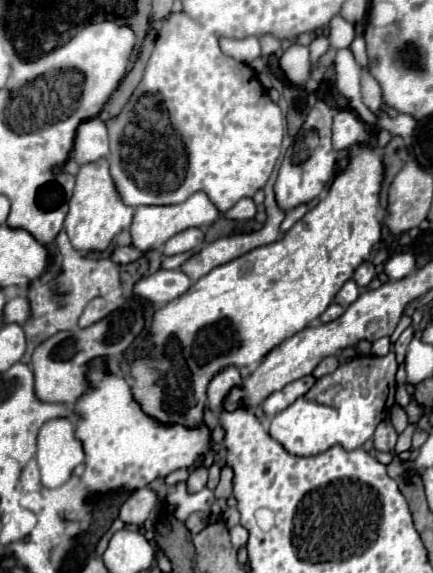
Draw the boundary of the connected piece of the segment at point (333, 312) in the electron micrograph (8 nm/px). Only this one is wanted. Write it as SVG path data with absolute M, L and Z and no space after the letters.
M332 303L322 315L320 315L320 321L322 323L330 323L330 321L334 321L334 319L338 319L342 313L344 313L346 309L342 307L342 305L338 305L338 303Z

